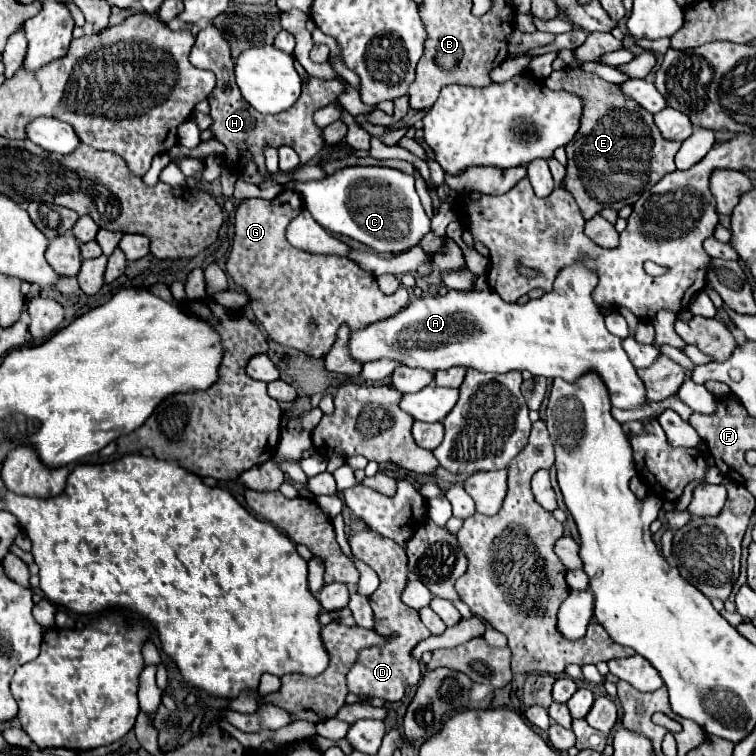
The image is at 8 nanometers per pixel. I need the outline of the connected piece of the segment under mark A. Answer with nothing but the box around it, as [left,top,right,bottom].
[347,264,649,410]

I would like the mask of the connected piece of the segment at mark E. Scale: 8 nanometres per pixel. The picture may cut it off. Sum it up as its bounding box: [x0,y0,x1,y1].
[545,68,681,220]

